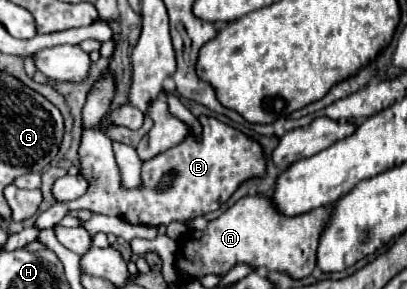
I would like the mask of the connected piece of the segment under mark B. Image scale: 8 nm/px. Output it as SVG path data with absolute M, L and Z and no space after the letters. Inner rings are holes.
M199 116L197 120L201 122L199 138L193 134L189 126L189 134L185 136L183 142L157 154L155 158L143 164L143 188L139 190L125 190L121 186L121 174L119 168L113 166L113 152L109 148L109 138L95 128L83 130L79 144L79 168L81 168L79 174L89 182L87 192L73 202L55 202L51 208L47 208L37 216L33 226L39 230L51 228L53 224L61 222L65 214L81 208L105 216L117 216L129 224L145 224L145 226L167 226L173 220L187 222L191 218L219 210L219 206L231 198L231 194L239 188L243 180L265 174L265 156L255 140L219 122L217 118ZM169 170L177 170L177 178L173 186L165 192L157 192L155 190L157 182Z

